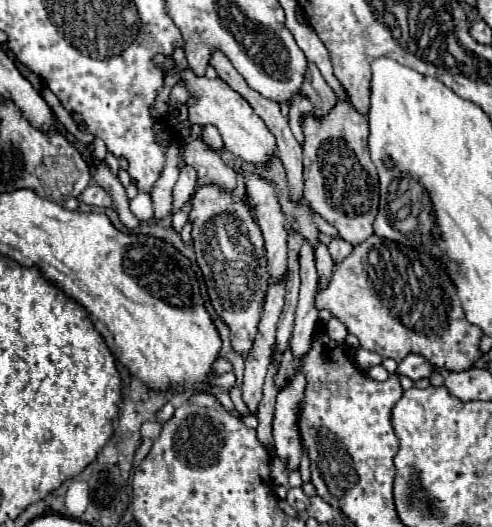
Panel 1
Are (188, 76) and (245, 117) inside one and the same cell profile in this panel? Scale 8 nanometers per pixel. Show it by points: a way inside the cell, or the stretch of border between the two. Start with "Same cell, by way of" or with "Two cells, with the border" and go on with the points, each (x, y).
Same cell, by way of (220, 95)

